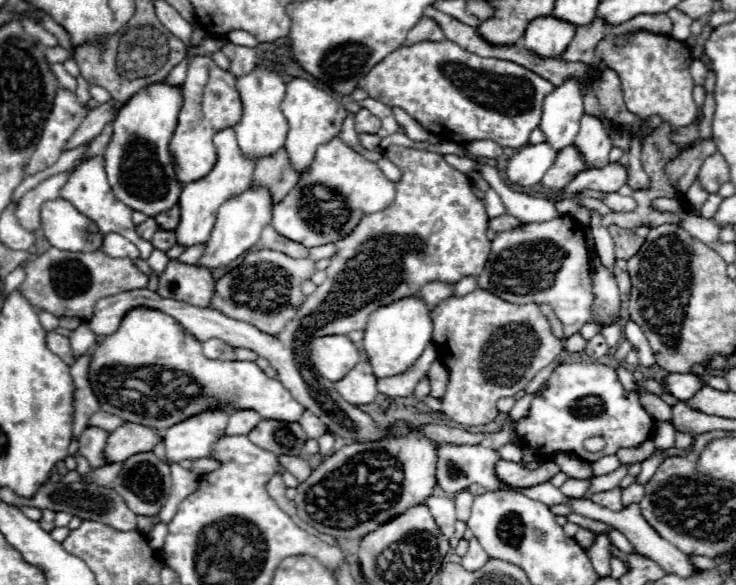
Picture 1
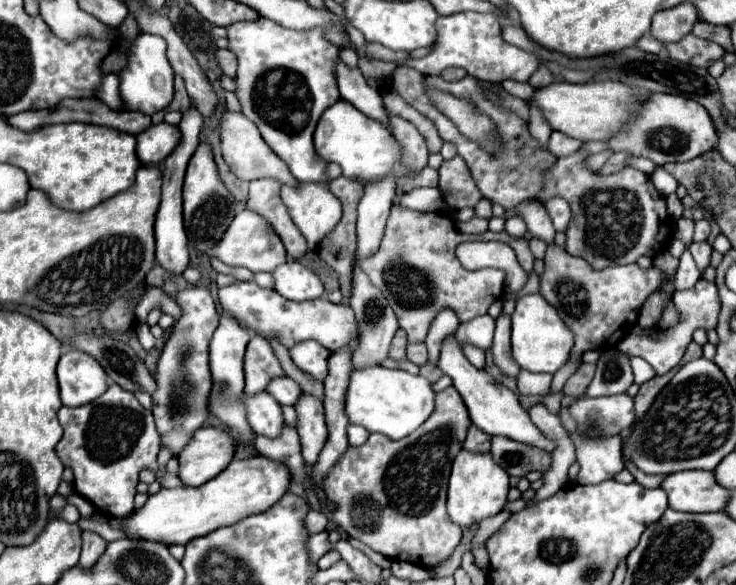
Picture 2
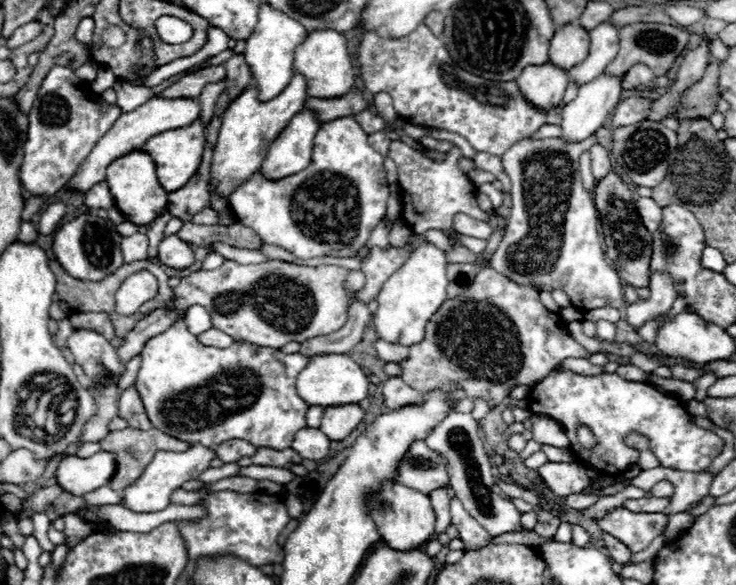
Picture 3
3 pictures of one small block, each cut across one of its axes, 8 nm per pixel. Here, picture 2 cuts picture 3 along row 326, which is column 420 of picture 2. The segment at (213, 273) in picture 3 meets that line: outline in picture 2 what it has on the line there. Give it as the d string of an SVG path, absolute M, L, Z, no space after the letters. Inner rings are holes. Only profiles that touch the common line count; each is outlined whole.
M386 112L386 114L388 114L396 140L404 146L404 164L408 164L414 170L424 168L426 160L428 160L428 148L426 148L424 136L416 130L416 126L412 122L406 122L404 118L398 118L390 112ZM392 208L380 250L374 254L374 258L364 260L364 272L370 276L372 284L382 290L384 298L388 298L388 304L392 304L400 328L408 332L410 342L422 342L426 338L430 322L442 308L452 308L458 314L460 322L468 322L476 316L486 314L490 304L502 296L506 276L502 270L494 270L494 274L490 274L488 270L468 272L460 266L456 258L456 246L466 238L506 242L514 248L518 262L526 272L532 272L534 268L534 256L528 248L528 240L524 238L516 240L506 232L462 236L452 218L448 218L446 214L420 214L406 208Z

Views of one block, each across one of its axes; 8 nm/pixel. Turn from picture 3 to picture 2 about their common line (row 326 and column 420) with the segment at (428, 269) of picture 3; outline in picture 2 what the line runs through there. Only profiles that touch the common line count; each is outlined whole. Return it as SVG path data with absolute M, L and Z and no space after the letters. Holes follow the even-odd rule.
M384 366L352 368L346 390L346 416L350 424L360 424L368 432L382 432L392 440L412 434L434 410L434 392L424 376L412 376L406 370L388 370Z

